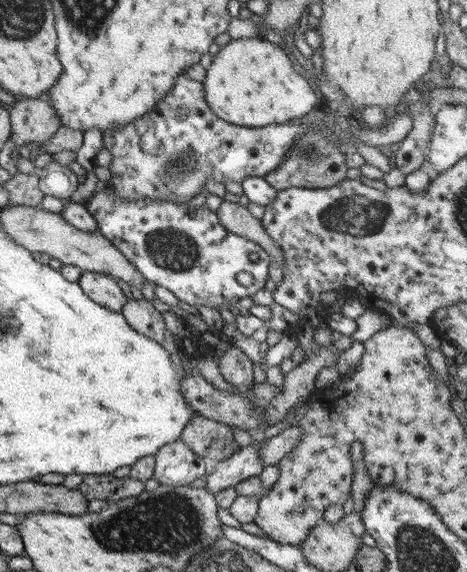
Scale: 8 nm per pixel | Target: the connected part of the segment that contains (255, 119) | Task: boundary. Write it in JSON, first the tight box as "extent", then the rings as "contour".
{"extent":[201,39,316,127],"contour":[[[234,39],[230,40],[226,45],[219,48],[218,53],[212,57],[212,63],[210,63],[210,67],[206,69],[206,76],[204,77],[204,81],[202,81],[201,85],[203,86],[203,96],[206,101],[206,106],[209,109],[212,109],[212,113],[216,115],[216,117],[220,117],[222,121],[226,121],[226,123],[230,123],[231,125],[250,125],[258,127],[270,125],[270,123],[274,124],[284,124],[284,121],[288,121],[288,119],[294,119],[294,117],[300,117],[300,115],[306,115],[309,111],[311,111],[315,107],[316,97],[314,96],[314,91],[308,87],[308,83],[305,79],[294,73],[292,71],[292,65],[290,65],[290,61],[293,61],[290,53],[280,45],[276,43],[270,43],[268,41],[263,41],[259,39]]]}

